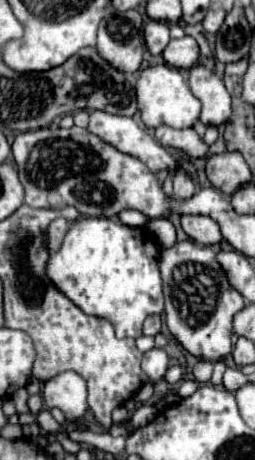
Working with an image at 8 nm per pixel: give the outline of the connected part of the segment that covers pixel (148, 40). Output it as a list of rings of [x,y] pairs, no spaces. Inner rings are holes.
[[[151,21],[145,25],[145,45],[151,55],[161,55],[169,43],[169,25],[163,21]]]

